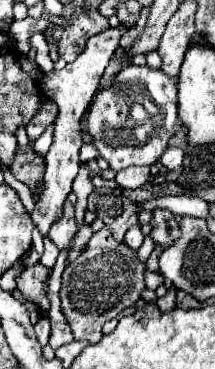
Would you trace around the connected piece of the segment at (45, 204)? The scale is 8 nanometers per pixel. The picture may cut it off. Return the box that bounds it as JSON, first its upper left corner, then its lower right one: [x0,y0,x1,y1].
[31,22,129,236]

